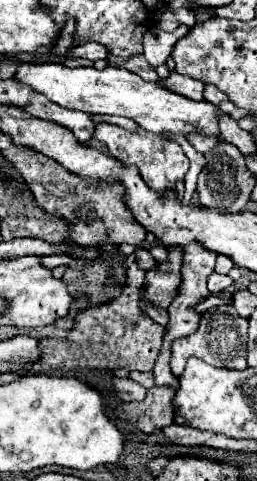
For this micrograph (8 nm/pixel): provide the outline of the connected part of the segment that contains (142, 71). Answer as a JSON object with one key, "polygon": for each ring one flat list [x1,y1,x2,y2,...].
{"polygon":[[132,56,132,58,128,58,126,62,122,62,122,64,116,64,116,62,112,62,110,58,106,58,106,62,110,64,110,66,118,66,118,68,126,68,126,70,130,70,130,72,136,72,140,78,144,78,144,80,158,80,158,74,154,72,154,68,146,62,146,58,144,56]]}

